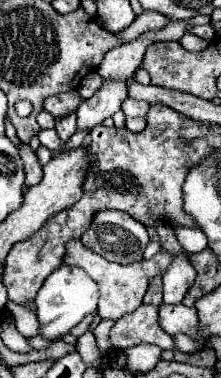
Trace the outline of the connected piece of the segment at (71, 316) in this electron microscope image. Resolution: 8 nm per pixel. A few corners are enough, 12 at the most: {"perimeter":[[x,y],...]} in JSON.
{"perimeter":[[62,264],[36,296],[40,334],[58,340],[98,308],[98,284]]}

